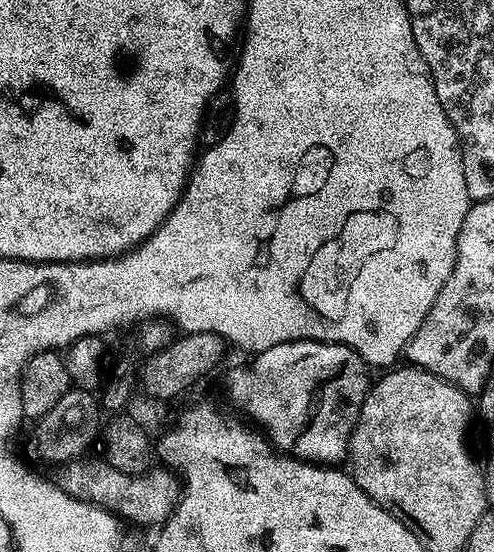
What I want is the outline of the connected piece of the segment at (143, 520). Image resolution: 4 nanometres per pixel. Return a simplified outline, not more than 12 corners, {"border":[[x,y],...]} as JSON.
{"border":[[72,461],[63,489],[137,525],[174,512],[181,481],[166,467],[132,475]]}

